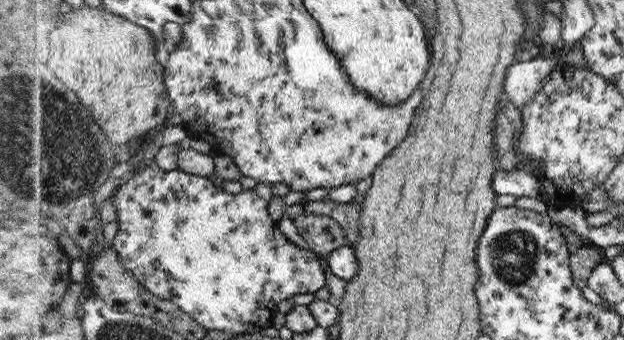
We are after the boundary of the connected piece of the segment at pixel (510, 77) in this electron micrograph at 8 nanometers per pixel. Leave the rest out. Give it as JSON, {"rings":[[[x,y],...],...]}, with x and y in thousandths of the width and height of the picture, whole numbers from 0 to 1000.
{"rings":[[[880,156],[853,182],[827,182],[814,200],[809,235],[809,265],[827,318],[838,324],[838,312],[856,288],[869,259],[870,235],[885,212],[889,165]]]}

